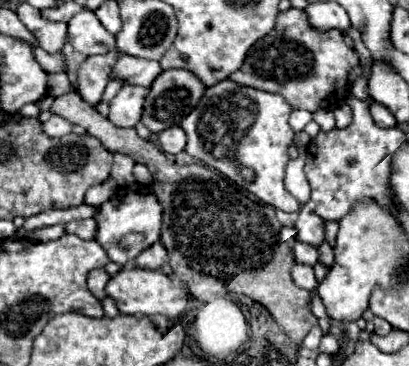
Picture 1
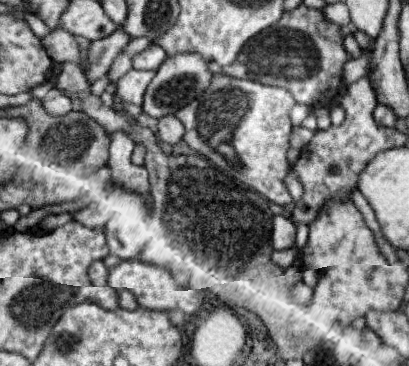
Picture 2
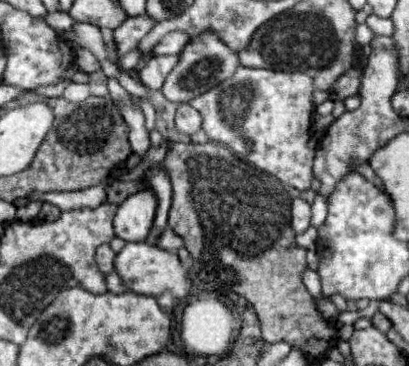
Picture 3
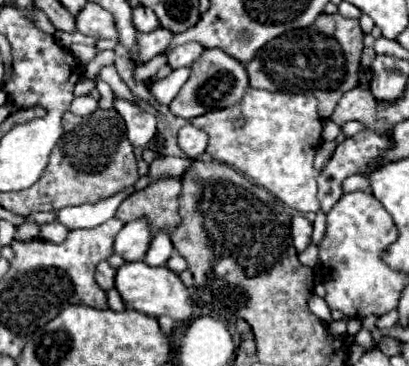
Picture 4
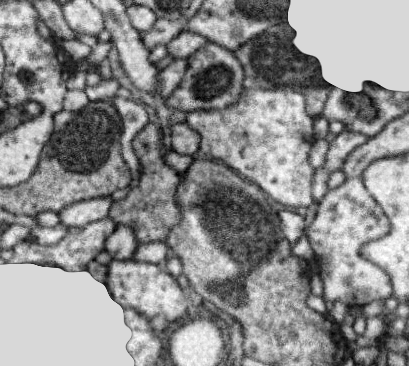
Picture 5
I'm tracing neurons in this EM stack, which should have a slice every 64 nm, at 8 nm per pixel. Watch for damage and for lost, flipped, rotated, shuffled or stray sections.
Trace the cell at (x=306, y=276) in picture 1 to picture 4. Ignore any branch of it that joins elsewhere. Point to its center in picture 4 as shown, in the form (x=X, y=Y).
(x=317, y=305)

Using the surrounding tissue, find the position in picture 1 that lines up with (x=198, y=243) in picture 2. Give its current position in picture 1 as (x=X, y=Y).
(x=208, y=251)

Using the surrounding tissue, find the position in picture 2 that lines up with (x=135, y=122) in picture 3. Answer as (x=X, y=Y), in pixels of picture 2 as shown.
(x=117, y=133)

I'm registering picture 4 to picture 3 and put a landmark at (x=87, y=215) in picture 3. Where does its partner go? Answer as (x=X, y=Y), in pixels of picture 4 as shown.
(x=90, y=231)

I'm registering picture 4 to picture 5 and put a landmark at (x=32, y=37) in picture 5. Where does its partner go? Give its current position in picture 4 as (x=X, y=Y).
(x=40, y=39)

